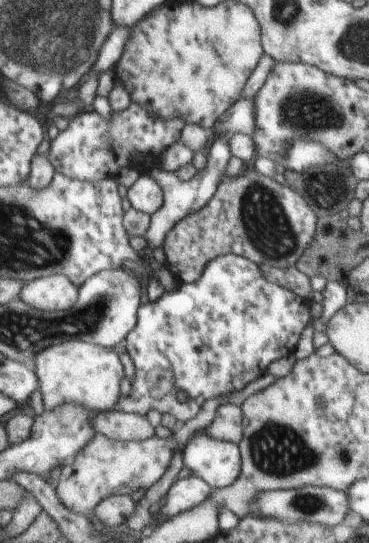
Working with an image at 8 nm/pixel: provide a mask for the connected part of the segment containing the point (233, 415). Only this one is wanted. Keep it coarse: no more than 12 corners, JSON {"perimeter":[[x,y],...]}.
{"perimeter":[[221,404],[205,434],[213,440],[239,444],[242,409]]}

